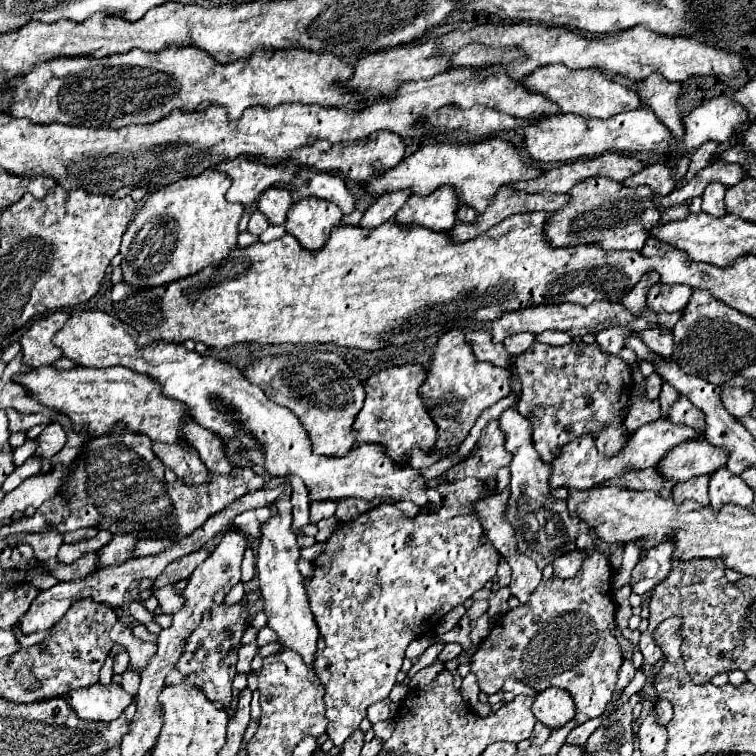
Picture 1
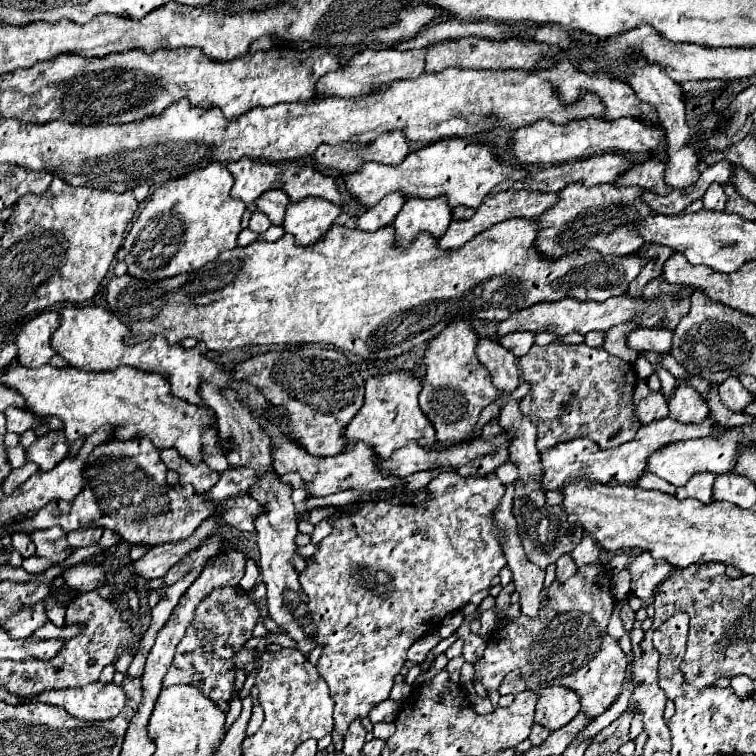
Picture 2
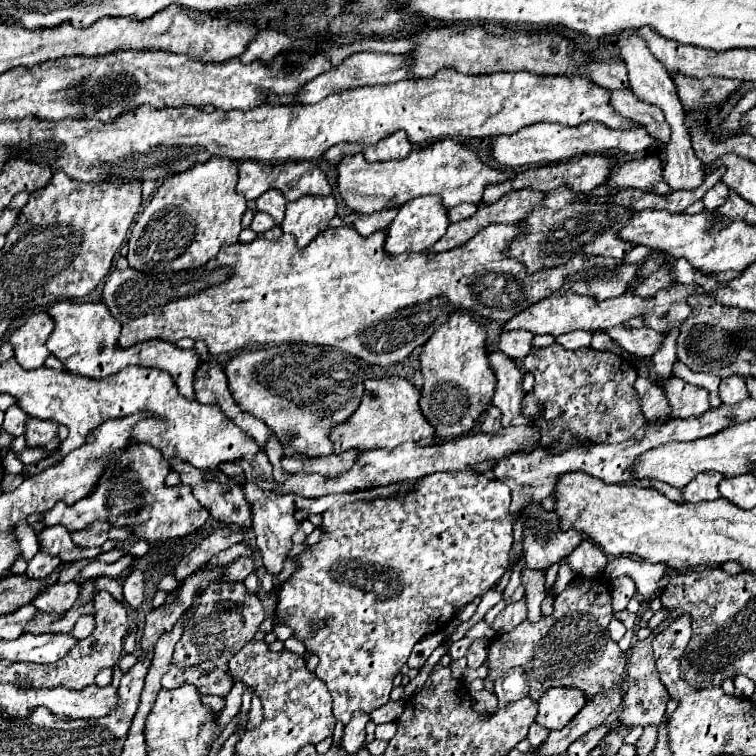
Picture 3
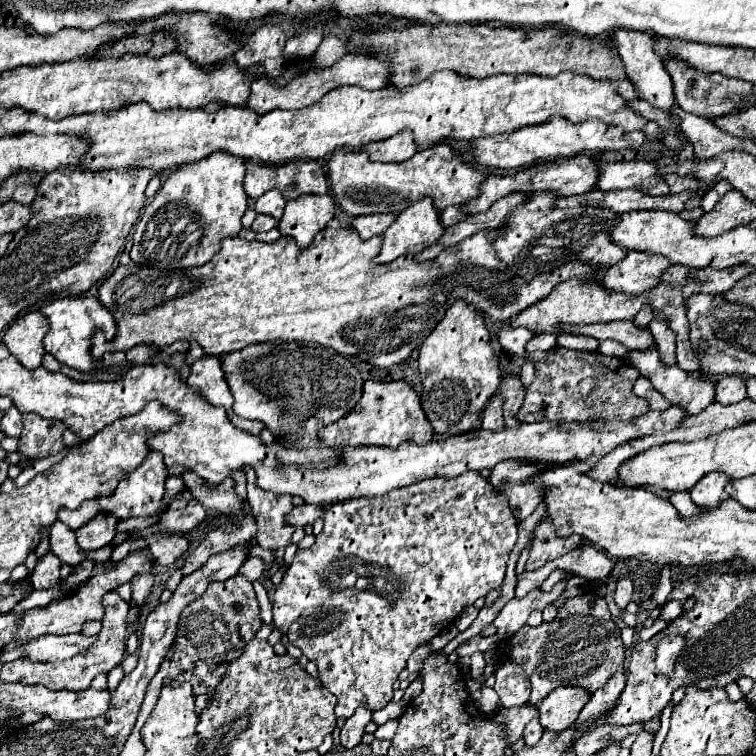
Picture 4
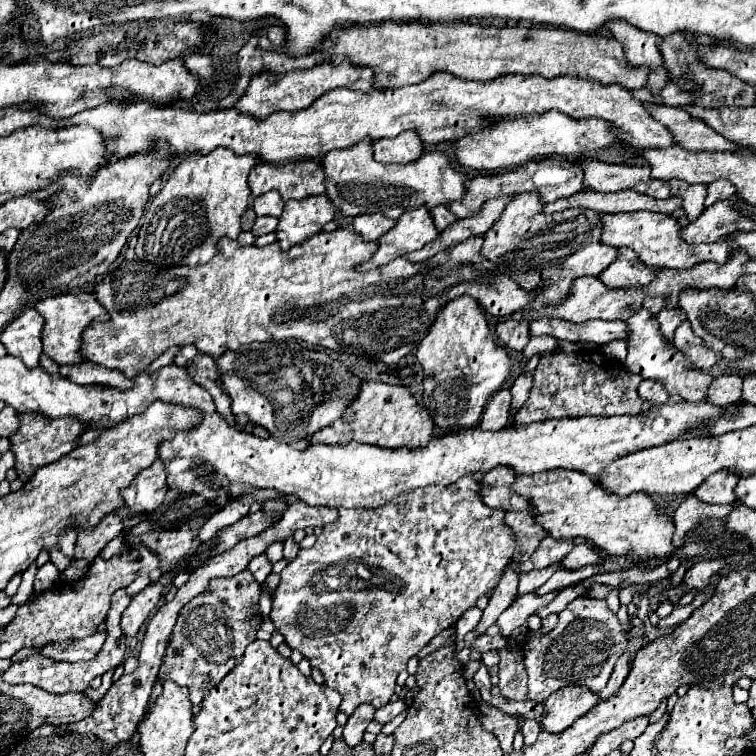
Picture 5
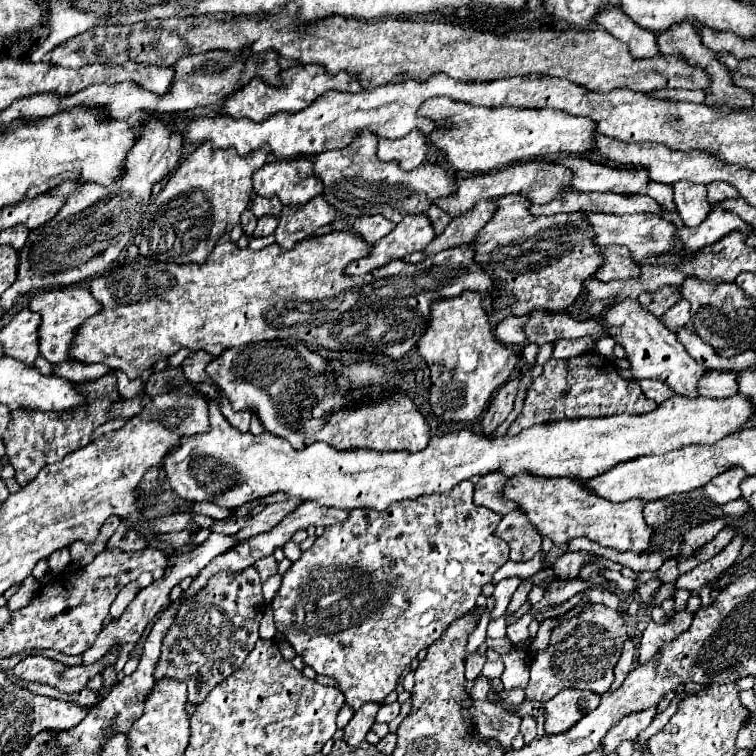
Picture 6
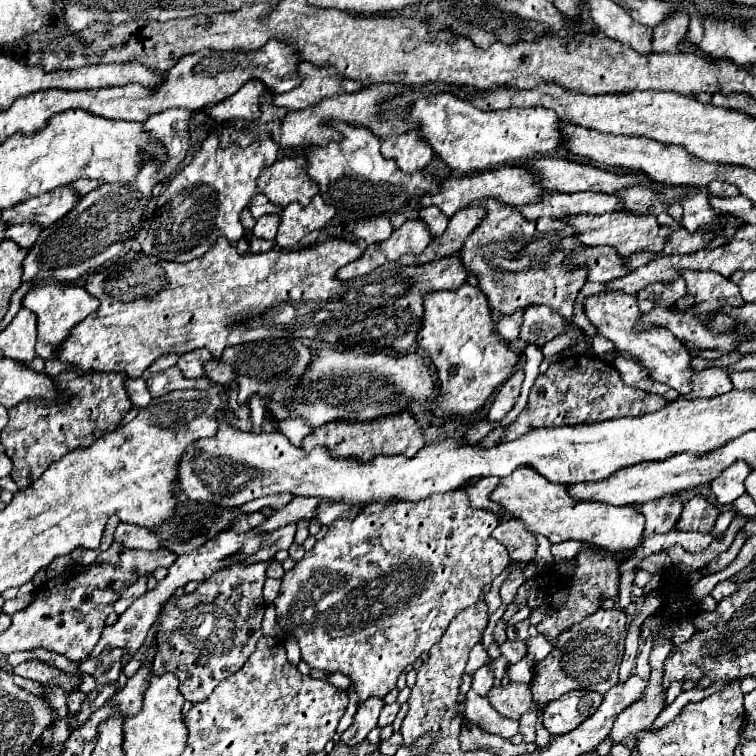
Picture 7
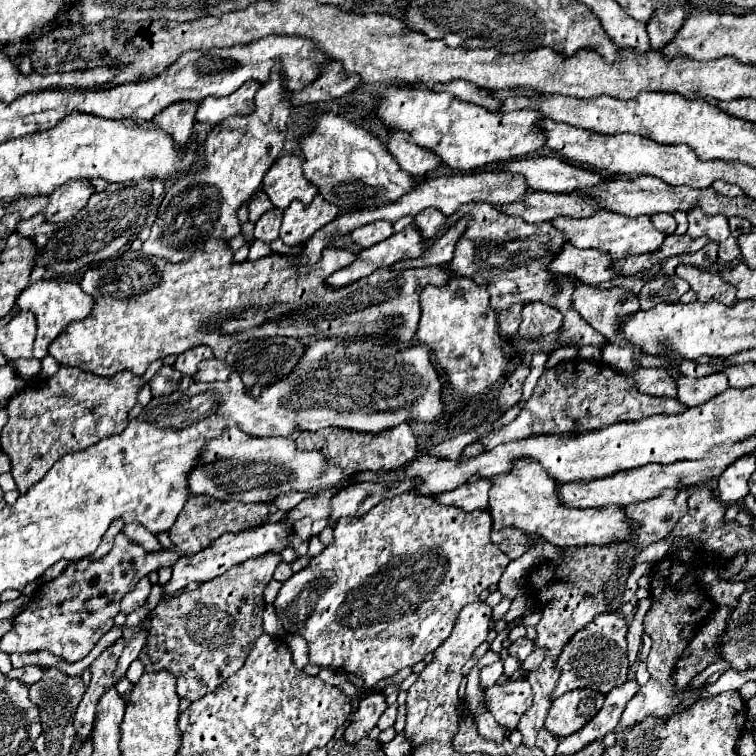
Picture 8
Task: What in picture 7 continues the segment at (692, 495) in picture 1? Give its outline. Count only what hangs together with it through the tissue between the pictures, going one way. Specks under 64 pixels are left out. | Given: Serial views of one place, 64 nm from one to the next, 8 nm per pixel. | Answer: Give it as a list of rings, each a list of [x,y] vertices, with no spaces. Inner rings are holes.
[[[736,462],[730,468],[726,468],[716,480],[710,482],[710,490],[716,496],[720,504],[732,504],[738,496],[744,494],[744,480],[750,474],[748,464]]]

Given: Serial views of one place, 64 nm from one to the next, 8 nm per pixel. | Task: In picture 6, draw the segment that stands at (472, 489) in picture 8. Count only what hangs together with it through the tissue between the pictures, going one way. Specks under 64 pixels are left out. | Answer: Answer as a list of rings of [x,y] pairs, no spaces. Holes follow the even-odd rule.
[[[500,472],[482,476],[474,490],[474,502],[502,516],[516,510],[516,504],[512,504],[512,500],[504,500],[504,484],[508,484],[508,476],[500,476]]]

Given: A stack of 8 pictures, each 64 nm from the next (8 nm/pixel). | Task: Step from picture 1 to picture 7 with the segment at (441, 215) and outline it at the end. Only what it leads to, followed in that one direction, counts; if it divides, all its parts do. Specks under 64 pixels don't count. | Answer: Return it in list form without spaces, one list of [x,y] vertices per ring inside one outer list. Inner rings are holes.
[[[420,218],[406,220],[400,228],[396,228],[392,232],[392,236],[388,240],[368,246],[358,260],[340,268],[336,272],[336,278],[352,280],[352,278],[370,274],[374,268],[382,266],[384,262],[398,260],[404,254],[420,254],[430,244],[430,240],[432,240],[432,236],[428,232],[428,226]]]

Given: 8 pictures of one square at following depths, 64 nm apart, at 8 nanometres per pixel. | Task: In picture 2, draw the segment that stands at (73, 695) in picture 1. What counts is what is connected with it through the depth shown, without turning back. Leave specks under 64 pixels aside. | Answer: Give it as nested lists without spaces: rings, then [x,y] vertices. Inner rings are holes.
[[[96,682],[88,684],[88,688],[42,692],[36,702],[62,706],[68,714],[80,720],[110,720],[122,712],[126,694],[122,686]]]

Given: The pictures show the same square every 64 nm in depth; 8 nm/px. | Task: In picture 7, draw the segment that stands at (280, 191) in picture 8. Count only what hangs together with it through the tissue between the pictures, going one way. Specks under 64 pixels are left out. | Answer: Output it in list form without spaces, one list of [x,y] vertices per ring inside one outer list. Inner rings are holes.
[[[284,156],[262,170],[256,180],[258,192],[266,194],[270,202],[288,206],[290,202],[308,204],[318,194],[318,184],[306,172],[304,156]]]

